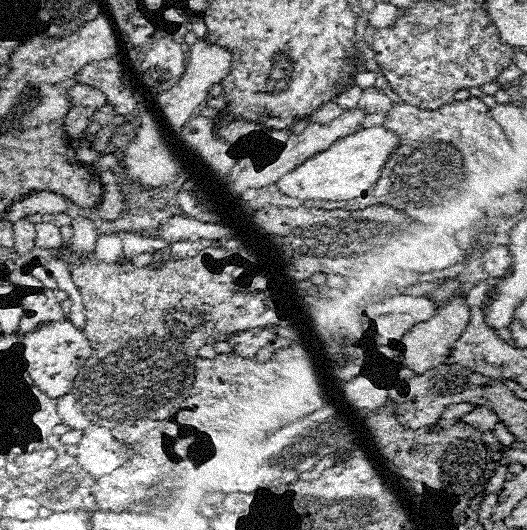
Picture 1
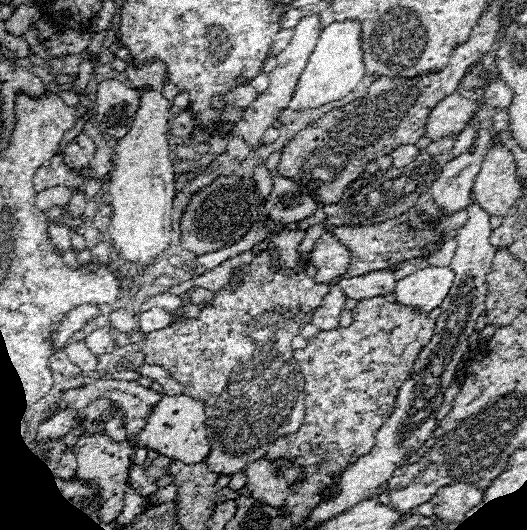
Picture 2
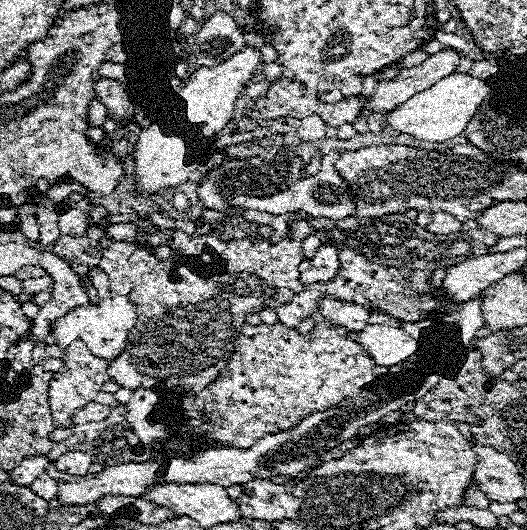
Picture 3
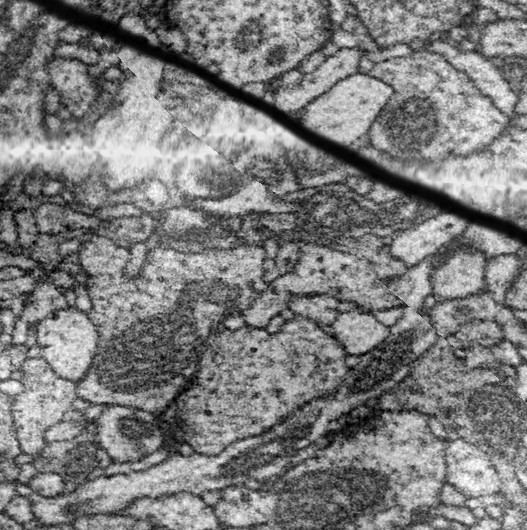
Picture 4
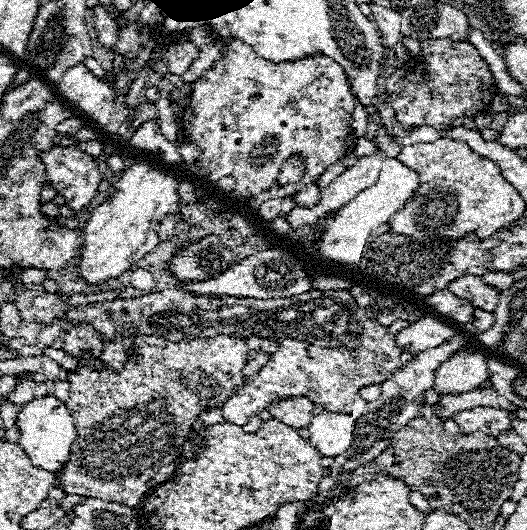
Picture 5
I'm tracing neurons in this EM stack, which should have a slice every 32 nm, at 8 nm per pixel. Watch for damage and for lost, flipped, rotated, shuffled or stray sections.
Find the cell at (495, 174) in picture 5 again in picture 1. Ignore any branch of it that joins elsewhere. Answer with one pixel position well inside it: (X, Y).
(455, 165)

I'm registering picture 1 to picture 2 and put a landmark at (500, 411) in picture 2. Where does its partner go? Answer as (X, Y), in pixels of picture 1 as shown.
(352, 507)

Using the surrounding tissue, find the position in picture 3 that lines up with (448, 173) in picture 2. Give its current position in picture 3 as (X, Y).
(470, 264)

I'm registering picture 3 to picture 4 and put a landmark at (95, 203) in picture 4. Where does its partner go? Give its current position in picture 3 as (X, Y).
(120, 213)

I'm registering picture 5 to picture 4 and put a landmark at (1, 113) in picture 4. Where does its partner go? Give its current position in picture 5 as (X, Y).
(0, 201)

